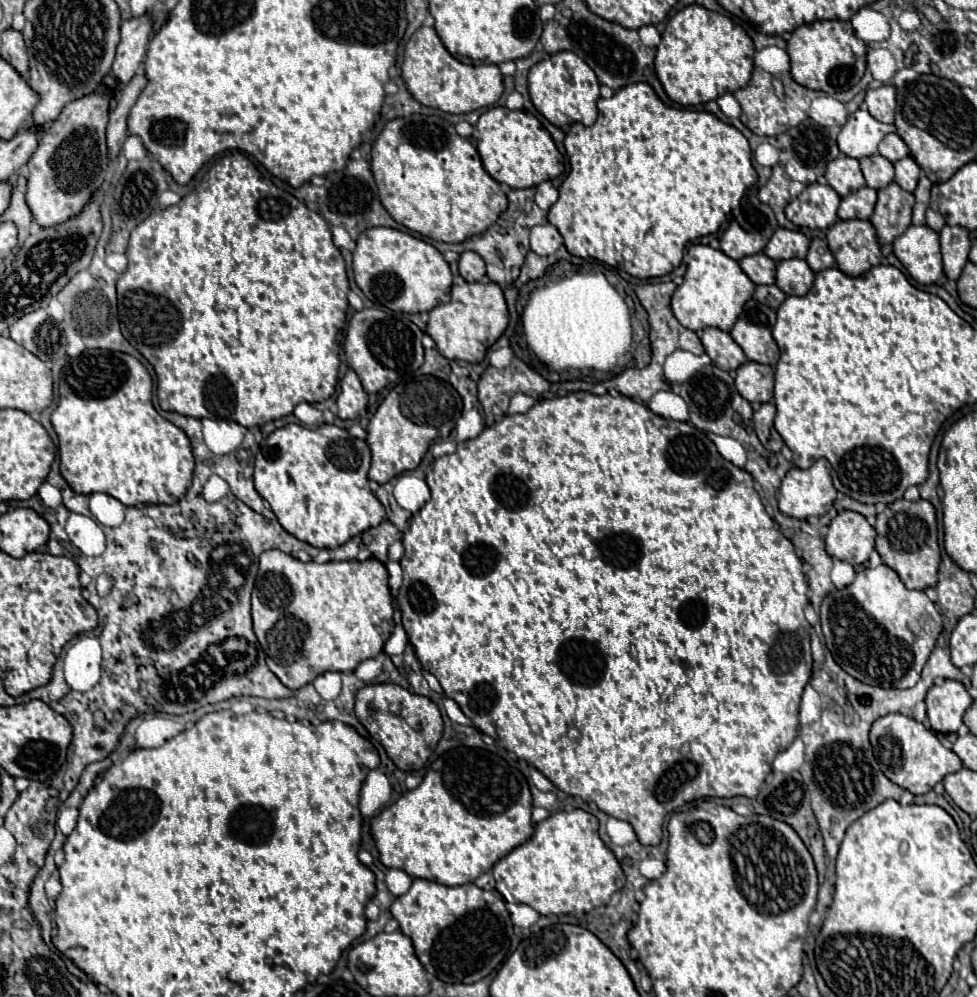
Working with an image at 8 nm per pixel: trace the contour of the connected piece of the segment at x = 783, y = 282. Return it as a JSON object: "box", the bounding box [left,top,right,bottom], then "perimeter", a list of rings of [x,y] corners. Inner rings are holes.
{"box":[776,259,814,295],"perimeter":[[[788,259],[776,265],[776,285],[786,295],[806,295],[814,283],[814,273],[804,259]]]}

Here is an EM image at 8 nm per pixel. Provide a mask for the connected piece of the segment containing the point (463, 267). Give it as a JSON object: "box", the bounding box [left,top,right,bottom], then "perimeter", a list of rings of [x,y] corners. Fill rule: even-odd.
{"box":[458,251,486,283],"perimeter":[[[464,251],[460,255],[460,261],[458,261],[458,271],[468,283],[474,283],[474,281],[482,281],[484,279],[486,265],[484,265],[482,257],[476,255],[474,251]]]}

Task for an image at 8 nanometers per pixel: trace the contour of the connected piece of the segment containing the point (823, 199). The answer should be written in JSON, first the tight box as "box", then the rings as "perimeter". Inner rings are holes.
{"box":[786,183,840,229],"perimeter":[[[812,183],[786,205],[786,217],[798,227],[828,229],[836,223],[838,205],[840,195],[832,187]]]}

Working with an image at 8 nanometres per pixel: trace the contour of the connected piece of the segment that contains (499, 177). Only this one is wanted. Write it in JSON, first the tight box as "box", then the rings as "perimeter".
{"box":[470,107,564,189],"perimeter":[[[492,107],[480,115],[470,141],[478,149],[484,169],[498,183],[506,183],[512,189],[536,187],[538,183],[550,181],[564,173],[564,157],[556,149],[550,133],[532,113]]]}

